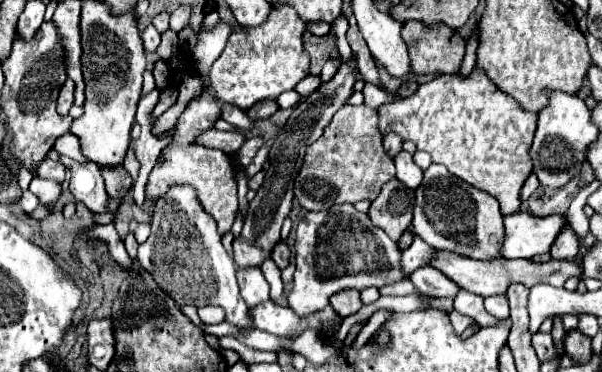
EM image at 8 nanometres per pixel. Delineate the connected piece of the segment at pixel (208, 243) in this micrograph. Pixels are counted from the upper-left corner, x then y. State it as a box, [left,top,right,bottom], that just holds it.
[137,187,249,327]

